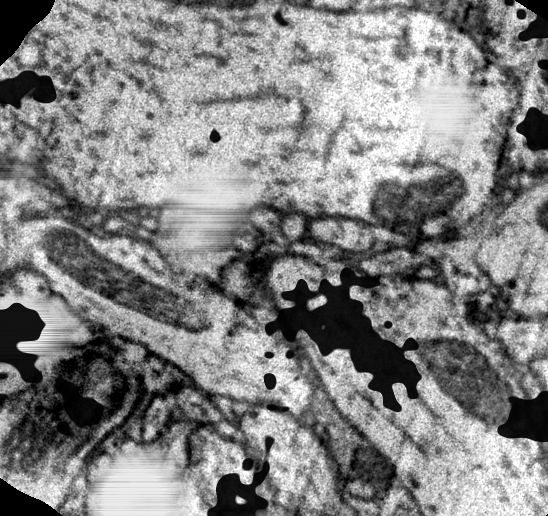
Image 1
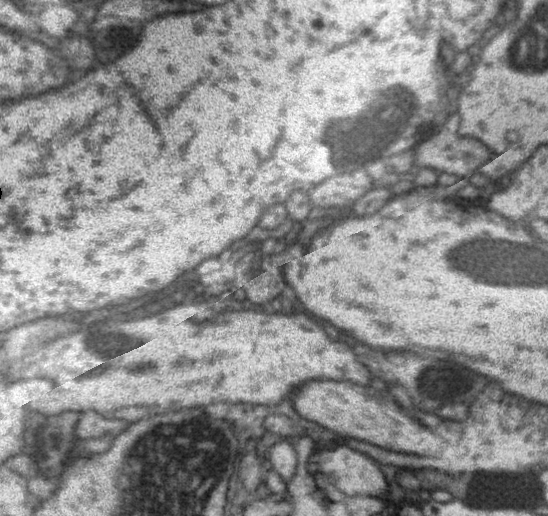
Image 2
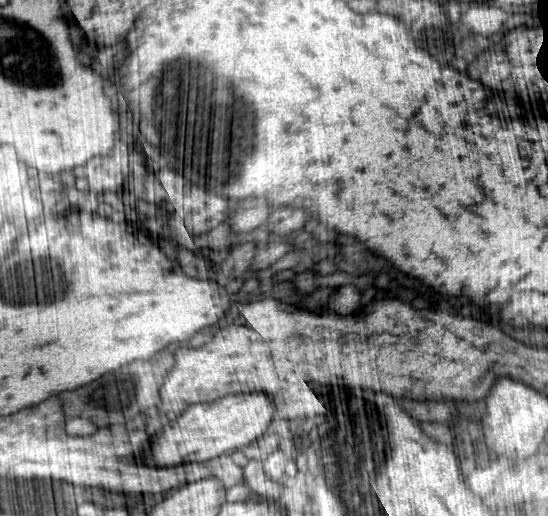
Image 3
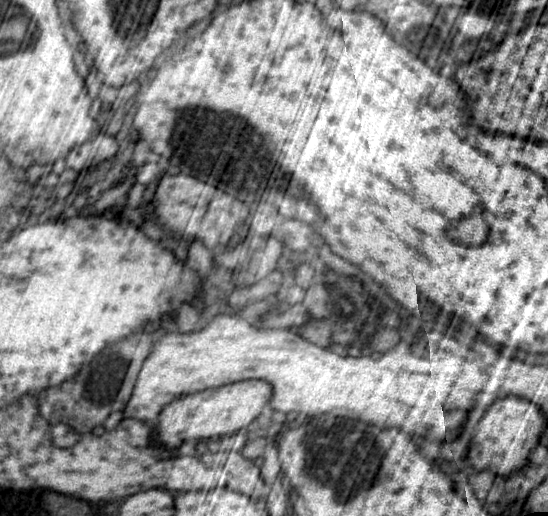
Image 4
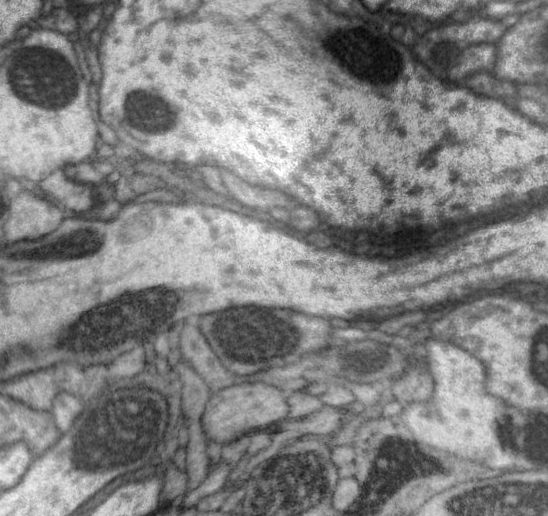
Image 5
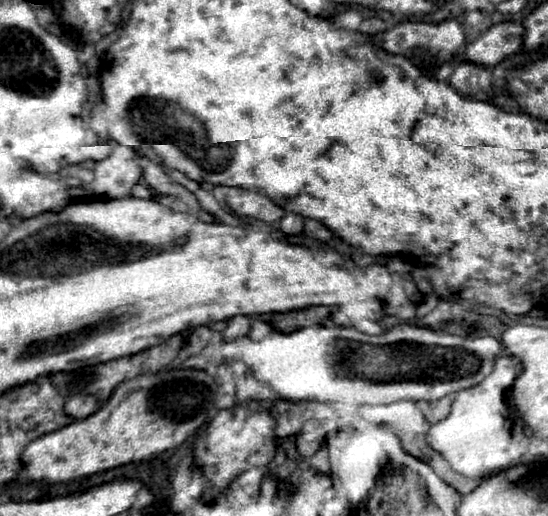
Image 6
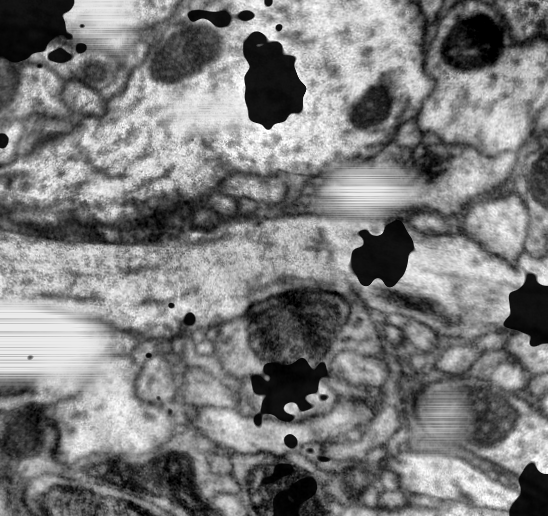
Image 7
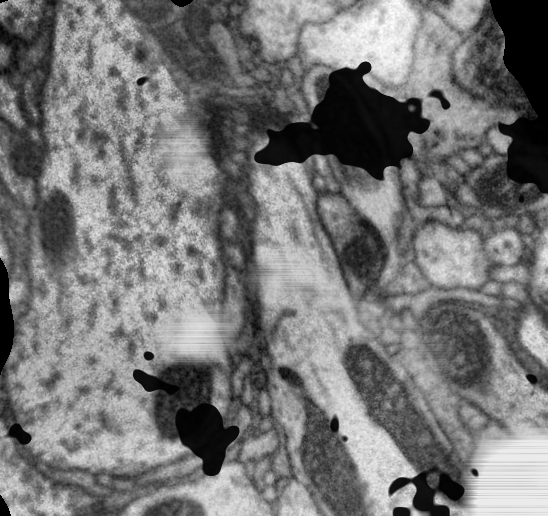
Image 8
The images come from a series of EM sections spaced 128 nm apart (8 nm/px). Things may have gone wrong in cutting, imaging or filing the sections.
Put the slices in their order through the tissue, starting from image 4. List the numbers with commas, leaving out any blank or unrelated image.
4, 3, 2, 1, 6, 8, 5, 7

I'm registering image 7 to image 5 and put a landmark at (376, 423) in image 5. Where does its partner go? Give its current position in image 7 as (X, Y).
(198, 441)

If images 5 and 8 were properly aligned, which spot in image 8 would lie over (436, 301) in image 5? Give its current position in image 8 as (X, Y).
(258, 85)

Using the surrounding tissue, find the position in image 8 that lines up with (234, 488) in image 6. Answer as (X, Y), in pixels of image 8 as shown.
(516, 251)

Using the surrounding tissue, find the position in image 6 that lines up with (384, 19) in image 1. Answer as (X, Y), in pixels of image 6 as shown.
(291, 6)

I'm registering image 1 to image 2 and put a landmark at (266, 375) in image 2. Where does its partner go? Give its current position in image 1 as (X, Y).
(213, 359)

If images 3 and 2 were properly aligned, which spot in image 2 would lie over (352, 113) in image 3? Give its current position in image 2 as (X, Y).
(223, 125)

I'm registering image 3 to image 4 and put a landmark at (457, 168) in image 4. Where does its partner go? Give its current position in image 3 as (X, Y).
(460, 154)

